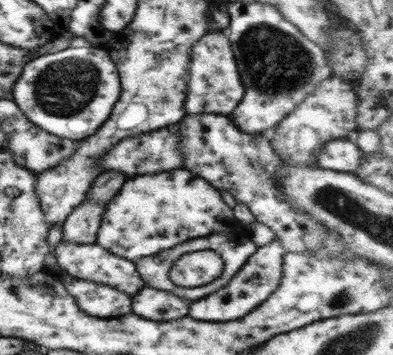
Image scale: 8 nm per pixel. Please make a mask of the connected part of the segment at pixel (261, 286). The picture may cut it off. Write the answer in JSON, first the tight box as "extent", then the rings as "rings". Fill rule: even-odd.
{"extent":[189,238,286,321],"rings":[[[277,238],[258,247],[254,255],[237,272],[235,279],[229,281],[227,287],[219,289],[217,293],[211,293],[207,297],[207,301],[201,299],[201,301],[193,301],[189,305],[191,317],[199,319],[199,321],[233,321],[233,319],[247,315],[249,311],[261,305],[277,289],[283,275],[283,257],[286,252]]]}

